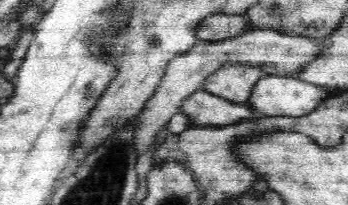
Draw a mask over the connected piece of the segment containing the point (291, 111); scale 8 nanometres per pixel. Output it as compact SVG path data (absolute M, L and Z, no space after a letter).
M270 74L265 75L256 82L252 88L252 94L249 95L248 105L252 106L253 112L258 117L296 117L310 114L312 110L325 99L330 97L330 92L326 86L321 87L306 82L292 75Z

